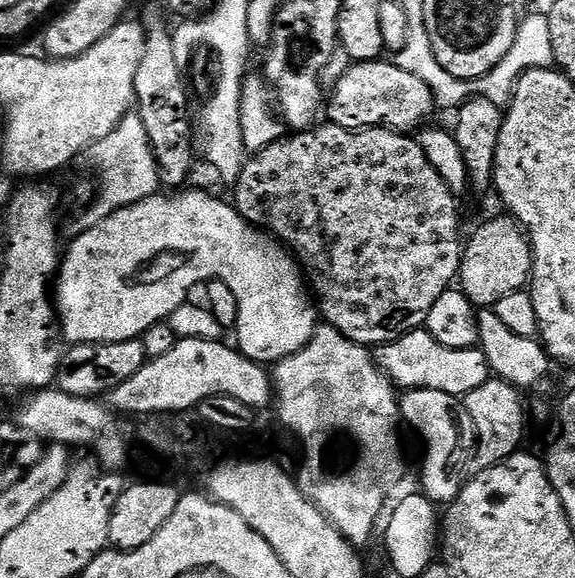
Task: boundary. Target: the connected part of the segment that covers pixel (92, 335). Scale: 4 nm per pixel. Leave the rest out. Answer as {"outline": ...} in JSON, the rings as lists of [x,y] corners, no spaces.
{"outline":[[[186,188],[184,191],[173,191],[164,197],[148,197],[134,205],[123,207],[115,211],[107,219],[103,219],[97,225],[88,226],[70,245],[64,250],[59,272],[55,278],[55,313],[59,318],[59,332],[70,346],[86,345],[87,343],[123,343],[124,341],[136,341],[144,338],[145,333],[151,327],[168,322],[171,311],[175,307],[186,304],[190,300],[189,292],[198,285],[204,286],[210,281],[222,281],[231,287],[235,299],[239,303],[239,319],[235,330],[236,348],[241,350],[245,357],[251,358],[258,363],[276,363],[285,357],[295,355],[313,338],[313,333],[319,324],[319,310],[311,296],[310,286],[307,278],[297,260],[286,246],[282,245],[276,237],[270,235],[266,230],[257,228],[249,221],[244,221],[237,214],[228,200],[220,201],[217,197],[212,197],[209,193],[200,193],[197,189]]]}

